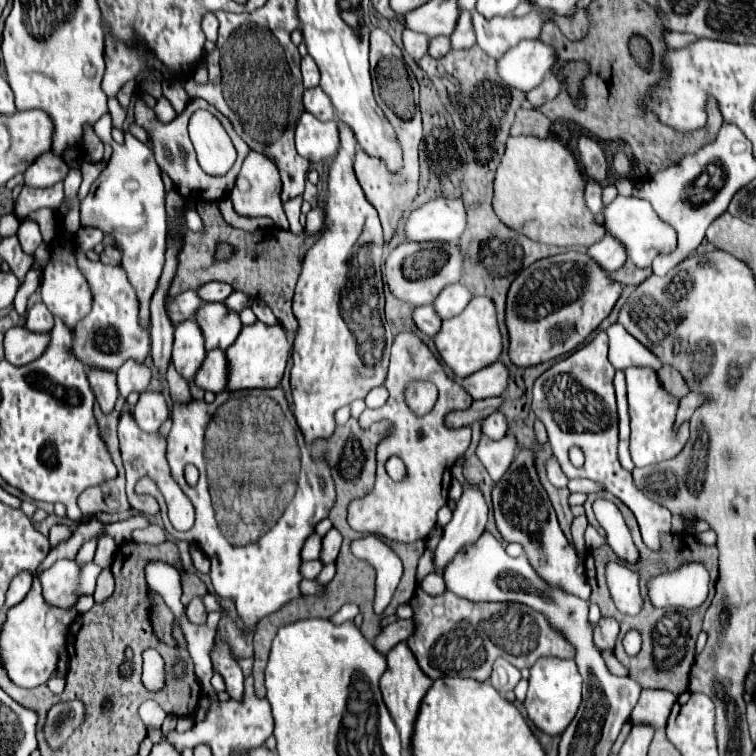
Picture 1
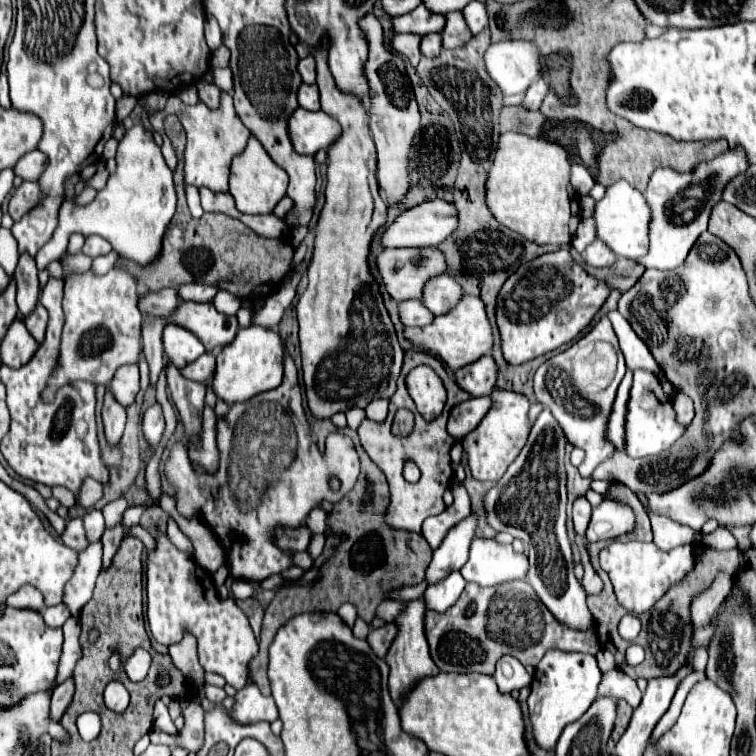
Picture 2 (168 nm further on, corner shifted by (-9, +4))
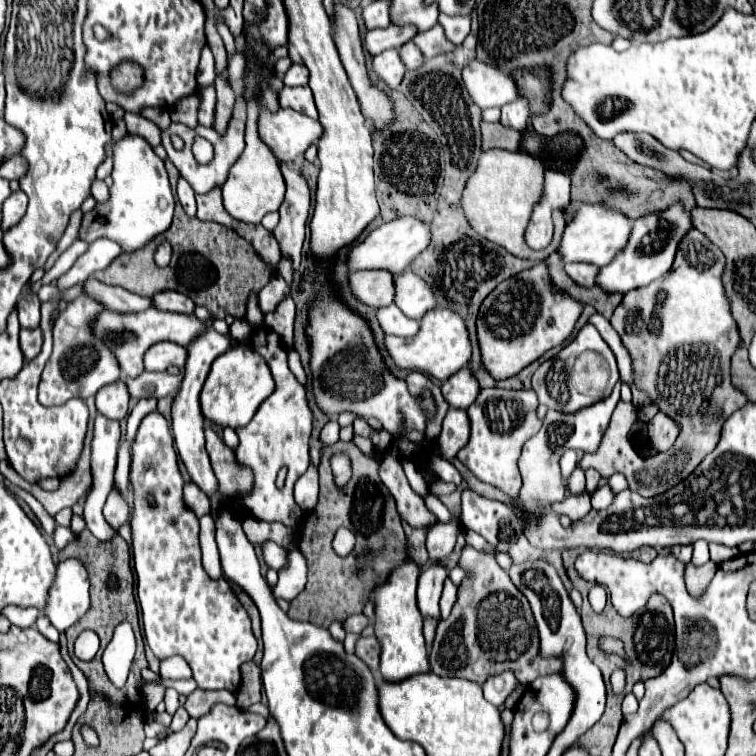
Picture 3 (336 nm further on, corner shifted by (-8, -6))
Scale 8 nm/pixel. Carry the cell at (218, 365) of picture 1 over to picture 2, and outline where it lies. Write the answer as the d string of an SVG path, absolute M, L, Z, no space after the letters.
M202 354L198 360L190 362L186 368L180 368L180 372L188 380L208 382L210 384L210 380L214 376L214 364L216 364L216 358L212 354Z

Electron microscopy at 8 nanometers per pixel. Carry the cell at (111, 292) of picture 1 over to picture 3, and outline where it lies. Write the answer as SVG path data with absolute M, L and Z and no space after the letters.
M81 294L59 314L53 328L53 354L43 370L39 384L39 402L43 406L59 406L71 398L95 396L99 388L119 380L121 368L115 354L93 332L93 322L103 310L105 306L99 300Z

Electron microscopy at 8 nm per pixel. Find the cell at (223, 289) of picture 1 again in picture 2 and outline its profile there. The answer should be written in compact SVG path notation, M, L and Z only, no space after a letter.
M206 284L178 286L178 296L182 296L182 300L192 300L192 302L210 302L216 292L218 292L216 286L206 286Z

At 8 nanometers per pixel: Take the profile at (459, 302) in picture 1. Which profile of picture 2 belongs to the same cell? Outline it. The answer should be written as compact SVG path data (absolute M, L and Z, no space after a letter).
M444 272L442 276L434 276L434 278L426 280L420 302L434 316L438 316L438 314L448 312L460 300L460 296L462 296L462 290L460 290L458 282Z

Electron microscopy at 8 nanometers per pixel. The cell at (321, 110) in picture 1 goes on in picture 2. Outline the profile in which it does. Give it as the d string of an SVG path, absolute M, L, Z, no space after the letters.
M302 84L298 88L298 104L306 110L320 110L320 94L316 84Z

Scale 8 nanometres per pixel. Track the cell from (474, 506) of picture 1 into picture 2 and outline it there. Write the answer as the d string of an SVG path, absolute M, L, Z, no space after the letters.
M470 516L446 534L438 550L434 550L434 558L426 568L424 582L428 586L440 584L442 580L448 578L450 572L460 570L464 566L464 562L468 560L468 546L472 542L474 528L476 528L476 520Z

